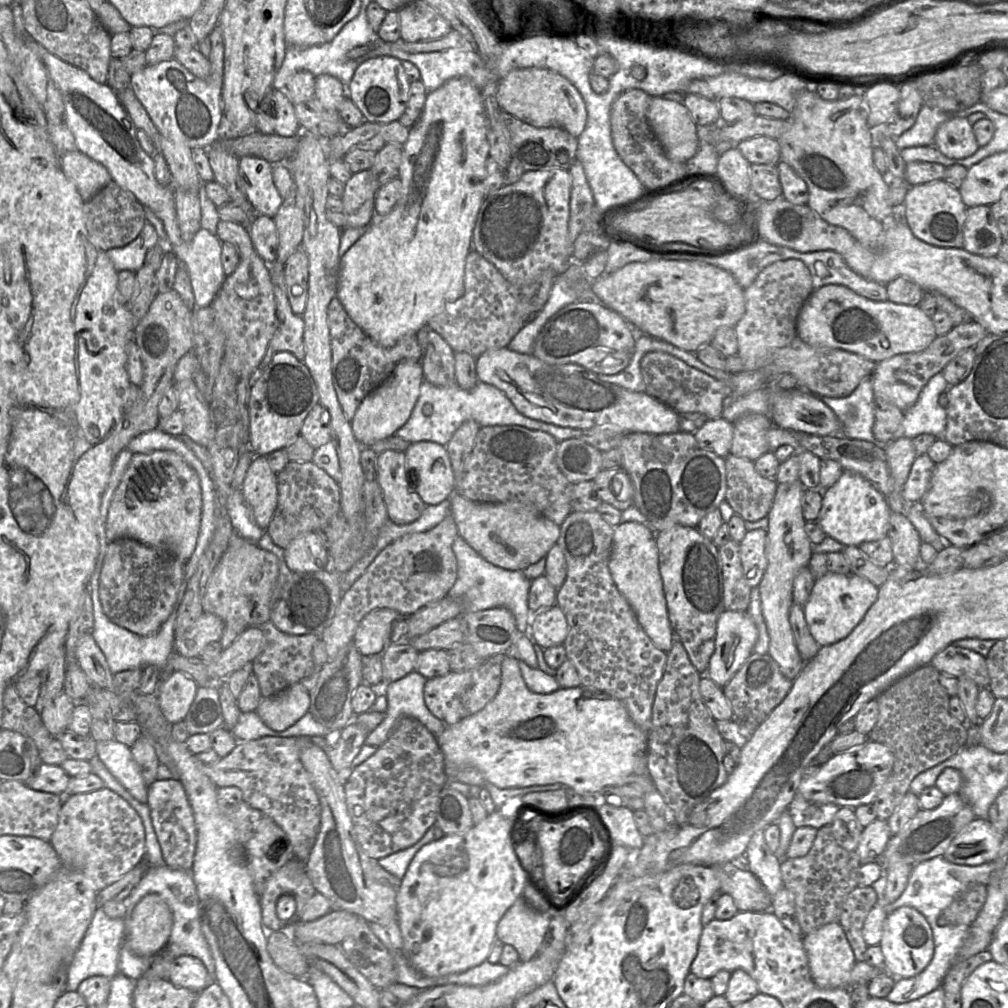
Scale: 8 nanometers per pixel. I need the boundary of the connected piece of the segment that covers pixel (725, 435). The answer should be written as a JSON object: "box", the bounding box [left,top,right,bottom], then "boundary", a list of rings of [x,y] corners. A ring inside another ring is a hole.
{"box":[694,418,734,458],"boundary":[[[724,418],[710,419],[694,433],[699,445],[722,458],[730,454],[734,425]]]}

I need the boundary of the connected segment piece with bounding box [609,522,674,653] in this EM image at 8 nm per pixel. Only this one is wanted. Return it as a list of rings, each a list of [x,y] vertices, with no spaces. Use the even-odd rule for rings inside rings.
[[[622,522],[614,527],[609,571],[620,592],[635,613],[643,631],[655,647],[665,653],[672,648],[674,631],[669,621],[663,582],[659,571],[656,534],[647,524]]]

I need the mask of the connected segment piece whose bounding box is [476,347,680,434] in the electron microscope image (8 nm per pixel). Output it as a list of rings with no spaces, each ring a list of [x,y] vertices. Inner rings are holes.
[[[504,347],[477,357],[476,371],[480,382],[493,385],[503,391],[521,414],[535,420],[579,430],[589,430],[593,427],[619,429],[626,434],[680,432],[680,414],[675,410],[646,392],[632,392],[619,385],[604,382],[598,378],[597,374],[578,364],[548,364],[533,354],[521,354]]]

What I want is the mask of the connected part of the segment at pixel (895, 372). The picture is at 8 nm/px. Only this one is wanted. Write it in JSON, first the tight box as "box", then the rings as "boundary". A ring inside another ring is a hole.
{"box":[872,322,989,411],"boundary":[[[978,322],[954,326],[948,333],[936,339],[920,352],[897,354],[889,359],[878,362],[872,373],[874,398],[881,398],[900,410],[905,411],[915,404],[923,387],[931,377],[940,373],[944,367],[962,350],[975,345],[989,333]]]}

